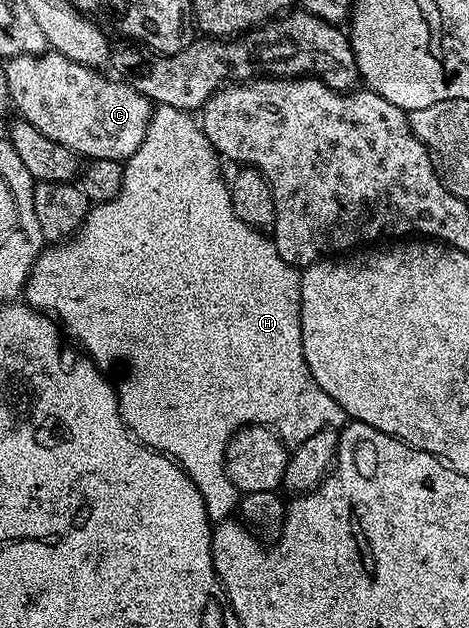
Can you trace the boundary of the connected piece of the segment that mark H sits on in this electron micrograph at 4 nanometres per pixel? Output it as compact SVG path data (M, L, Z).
M156 106L151 113L149 129L145 129L145 139L141 145L137 145L137 153L133 153L123 163L123 184L117 197L94 204L79 230L70 239L58 245L44 246L29 273L25 288L27 306L44 313L53 313L60 328L83 346L80 347L82 354L92 359L104 375L117 381L119 416L128 432L142 446L169 456L190 477L201 493L203 509L212 524L230 520L231 510L235 511L237 507L237 490L226 475L226 447L236 430L251 424L263 424L274 429L285 444L298 445L328 425L343 425L349 419L341 405L337 405L337 401L333 401L333 397L329 397L329 393L325 393L325 389L313 381L313 373L309 373L309 365L305 361L301 333L300 272L290 267L281 253L277 253L274 238L256 227L245 225L245 221L233 213L231 189L225 175L223 179L219 172L219 163L220 156L205 137L194 114L172 107Z

